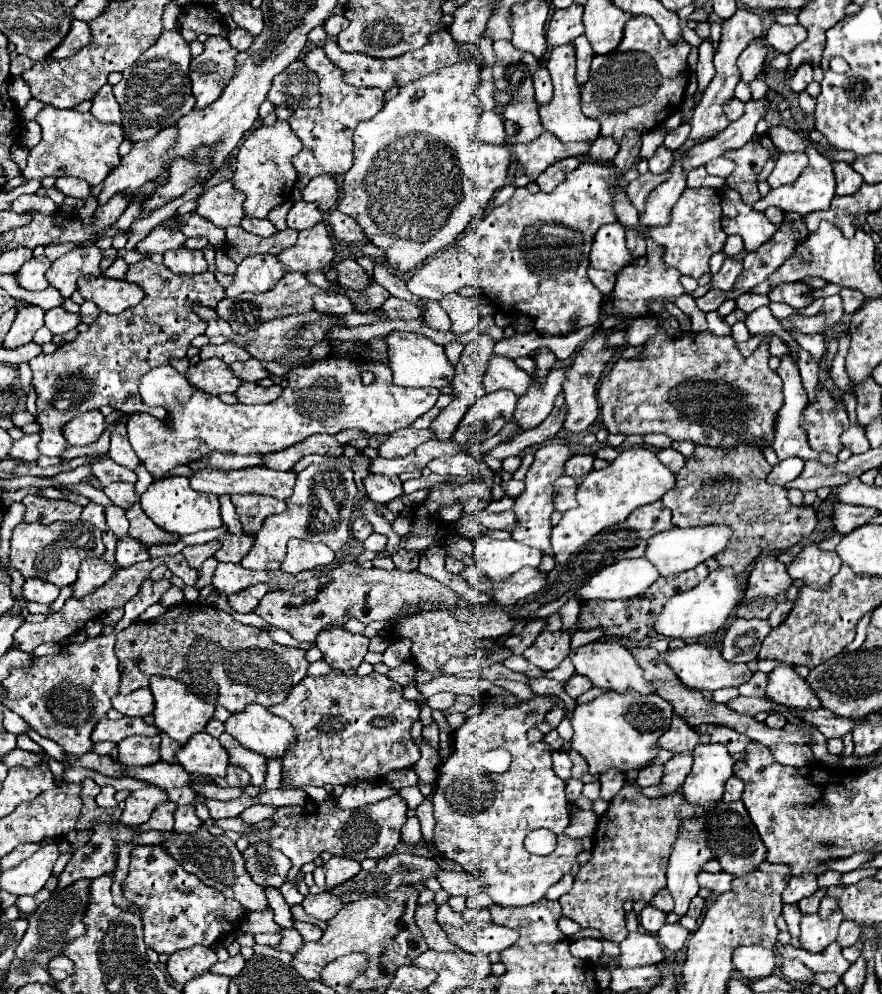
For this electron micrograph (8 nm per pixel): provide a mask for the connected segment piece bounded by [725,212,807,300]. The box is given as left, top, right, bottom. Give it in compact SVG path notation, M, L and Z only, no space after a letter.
M793 212L785 214L781 228L775 232L771 242L763 244L759 252L745 256L745 270L735 282L735 286L725 294L725 298L735 300L743 292L749 292L753 286L767 280L775 272L775 268L779 268L793 254L795 246L803 238L807 238L807 226L803 224L803 216Z

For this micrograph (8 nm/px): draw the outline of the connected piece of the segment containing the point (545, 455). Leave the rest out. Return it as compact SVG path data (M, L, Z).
M551 442L551 444L545 444L541 446L537 452L535 452L535 462L531 464L529 472L527 472L527 478L525 478L525 492L517 498L513 510L517 514L517 528L513 530L513 538L521 544L527 544L527 546L533 546L533 548L539 548L541 552L545 554L551 554L551 544L549 544L549 534L551 534L551 512L555 510L553 506L553 500L555 500L555 486L553 482L565 474L565 462L571 458L571 448L563 442Z

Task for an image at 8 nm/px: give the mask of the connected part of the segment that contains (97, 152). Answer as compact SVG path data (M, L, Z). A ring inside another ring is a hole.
M45 104L43 110L37 114L35 118L41 128L43 128L43 138L41 142L29 152L27 158L27 168L23 170L23 174L27 178L45 178L45 176L73 176L73 178L81 178L85 182L89 182L91 186L101 184L109 172L115 168L115 164L119 164L119 144L123 142L123 128L119 124L103 124L99 120L95 120L95 116L91 116L91 112L77 112L73 110L59 110L59 108L51 108L51 104Z

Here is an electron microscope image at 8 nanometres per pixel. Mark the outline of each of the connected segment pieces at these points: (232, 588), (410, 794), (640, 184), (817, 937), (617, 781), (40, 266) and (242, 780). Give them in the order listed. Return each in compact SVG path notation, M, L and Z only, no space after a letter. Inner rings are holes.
M219 562L211 580L211 586L221 592L221 594L231 594L231 592L239 592L247 586L253 586L257 582L267 582L273 588L277 588L277 582L271 574L267 572L253 572L253 570L245 570L241 564L223 564Z
M408 786L399 790L399 795L408 804L408 808L416 809L420 803L423 802L425 797L419 790L417 786Z
M647 172L647 174L641 174L639 178L635 178L633 182L627 184L627 196L629 196L631 204L637 208L639 216L643 214L643 206L645 206L645 200L647 200L649 192L651 192L653 188L657 188L665 178L667 178L667 174L663 174L663 176L653 176L651 172Z
M831 912L827 920L819 914L805 914L801 918L801 944L809 952L821 952L837 938L837 928L843 920L841 912Z
M609 770L599 778L599 782L601 782L601 798L605 802L611 802L615 798L615 794L621 790L621 786L625 782L625 774L619 770Z
M45 254L27 260L23 268L19 268L19 284L25 290L35 290L35 292L45 290L49 286L45 278L45 272L49 266L51 266L51 260Z
M229 764L227 774L221 780L217 780L217 786L221 786L221 788L225 788L225 786L249 786L249 780L251 780L251 776L245 768Z

